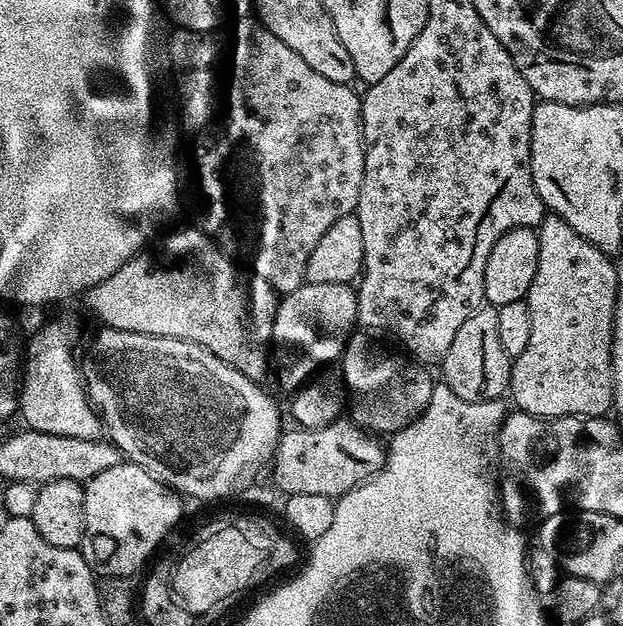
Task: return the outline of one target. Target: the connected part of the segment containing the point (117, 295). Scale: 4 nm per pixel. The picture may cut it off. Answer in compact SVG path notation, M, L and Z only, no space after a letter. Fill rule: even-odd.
M194 229L175 230L167 235L164 233L150 248L140 250L128 262L121 264L121 268L117 268L109 280L101 280L101 284L89 288L82 295L81 302L93 317L103 321L104 327L201 344L213 352L213 356L237 368L237 372L262 383L267 374L267 365L273 362L272 355L271 358L267 355L267 345L270 347L273 342L271 329L279 307L277 292L255 274L246 269L238 270L234 266L236 263L219 249L210 236L202 229Z

